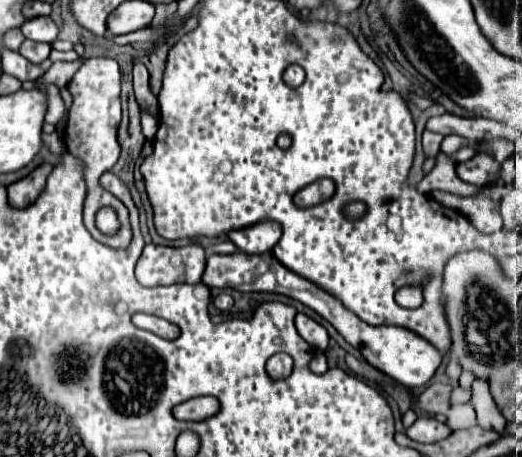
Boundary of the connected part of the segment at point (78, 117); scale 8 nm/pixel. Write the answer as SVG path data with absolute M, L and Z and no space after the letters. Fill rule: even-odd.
M88 58L80 66L80 70L74 74L74 78L68 82L68 90L74 96L74 104L70 108L68 124L66 124L66 148L68 152L84 162L84 180L86 180L87 196L84 202L83 221L87 228L92 232L92 236L108 244L112 248L124 248L132 240L130 232L129 212L115 196L103 189L98 184L98 178L110 170L118 158L120 158L120 144L118 144L118 124L122 118L122 108L120 108L120 68L118 62L112 58ZM103 207L112 207L118 216L120 230L114 236L104 236L95 224L96 213Z

